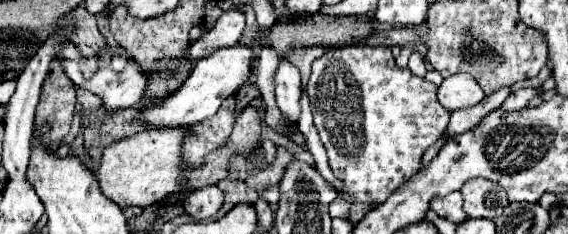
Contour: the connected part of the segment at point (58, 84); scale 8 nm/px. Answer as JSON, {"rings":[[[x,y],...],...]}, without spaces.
{"rings":[[[60,60],[50,64],[50,74],[44,80],[40,104],[36,110],[38,122],[50,122],[50,132],[46,134],[48,144],[56,144],[64,140],[70,130],[74,118],[74,104],[76,104],[76,86],[62,70]]]}

